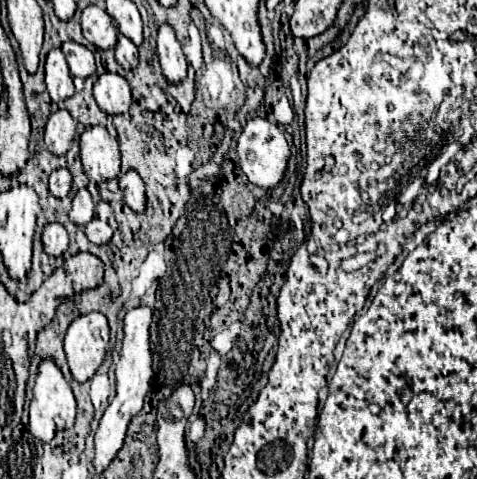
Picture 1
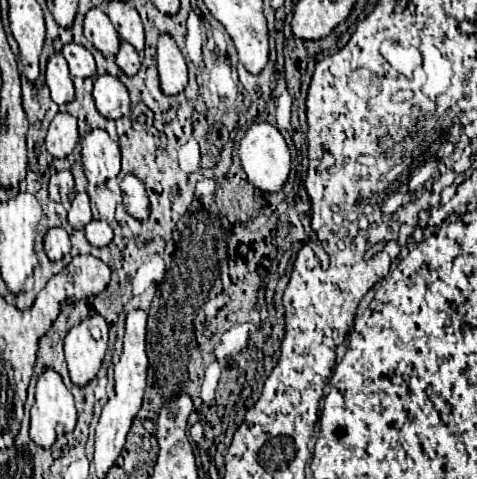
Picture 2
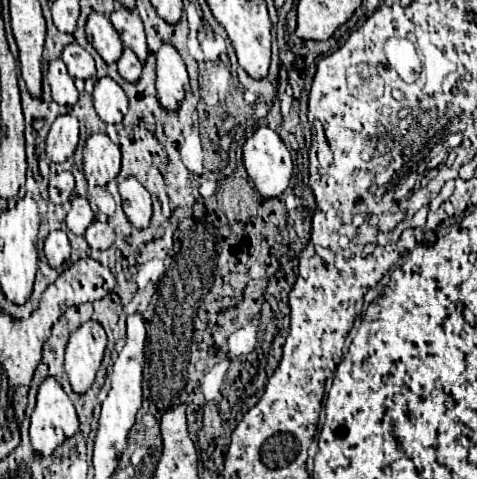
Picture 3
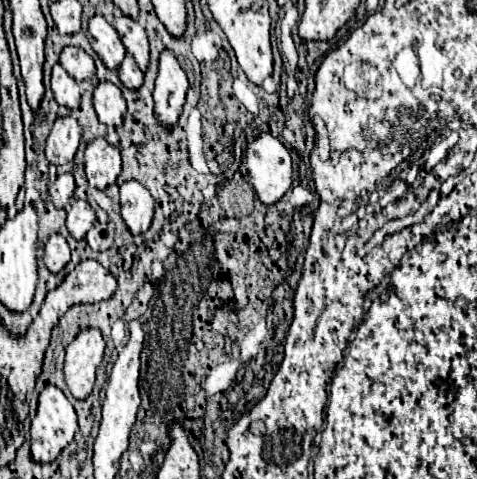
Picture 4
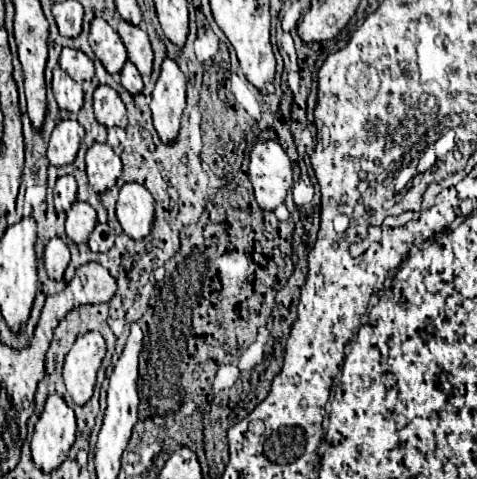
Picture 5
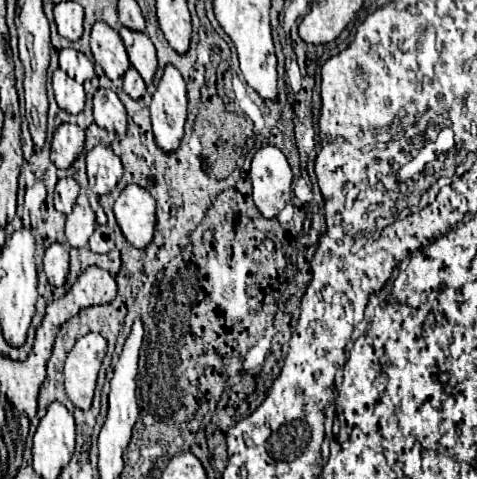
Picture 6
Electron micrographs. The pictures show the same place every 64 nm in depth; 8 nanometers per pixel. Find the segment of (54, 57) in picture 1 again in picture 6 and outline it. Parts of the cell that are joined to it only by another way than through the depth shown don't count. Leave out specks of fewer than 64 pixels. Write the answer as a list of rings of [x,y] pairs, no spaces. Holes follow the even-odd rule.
[[[56,70],[52,76],[52,86],[54,86],[56,102],[62,110],[66,110],[70,114],[80,114],[84,110],[84,100],[86,100],[84,88],[82,88],[82,84],[72,80],[66,72]]]

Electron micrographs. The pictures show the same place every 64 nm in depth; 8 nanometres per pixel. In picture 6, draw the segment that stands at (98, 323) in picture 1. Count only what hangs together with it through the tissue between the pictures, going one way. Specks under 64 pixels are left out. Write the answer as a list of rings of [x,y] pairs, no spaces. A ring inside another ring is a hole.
[[[90,332],[74,344],[74,348],[66,358],[64,364],[66,394],[72,400],[72,404],[80,410],[88,410],[92,406],[94,388],[104,354],[106,354],[106,340],[100,334]]]

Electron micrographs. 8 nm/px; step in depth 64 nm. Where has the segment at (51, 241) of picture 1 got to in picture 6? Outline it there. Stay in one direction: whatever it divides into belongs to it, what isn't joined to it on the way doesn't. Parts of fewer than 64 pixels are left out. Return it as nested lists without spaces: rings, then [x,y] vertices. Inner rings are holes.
[[[52,244],[44,254],[44,272],[50,286],[64,286],[68,278],[68,250],[62,244]]]

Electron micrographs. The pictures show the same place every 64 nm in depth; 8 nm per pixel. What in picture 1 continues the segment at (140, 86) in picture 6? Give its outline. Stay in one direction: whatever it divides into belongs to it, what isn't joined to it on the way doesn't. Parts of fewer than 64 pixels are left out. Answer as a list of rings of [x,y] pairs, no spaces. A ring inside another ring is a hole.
[[[118,34],[118,44],[116,44],[116,62],[122,68],[134,70],[138,66],[138,48],[134,46],[132,40],[128,40],[126,36]]]

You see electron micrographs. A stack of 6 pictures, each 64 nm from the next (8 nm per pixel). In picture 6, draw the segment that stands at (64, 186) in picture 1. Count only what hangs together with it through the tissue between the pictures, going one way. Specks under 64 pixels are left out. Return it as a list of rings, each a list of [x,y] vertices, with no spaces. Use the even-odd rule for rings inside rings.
[[[62,178],[56,184],[56,192],[54,192],[54,204],[56,210],[62,214],[70,214],[72,206],[76,204],[76,196],[78,196],[80,188],[76,184],[74,178]]]

